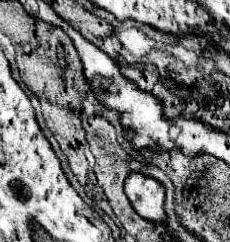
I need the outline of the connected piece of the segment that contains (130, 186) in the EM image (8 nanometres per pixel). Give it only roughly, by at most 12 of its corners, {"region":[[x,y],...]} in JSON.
{"region":[[133,172],[125,194],[139,216],[165,218],[165,188]]}

